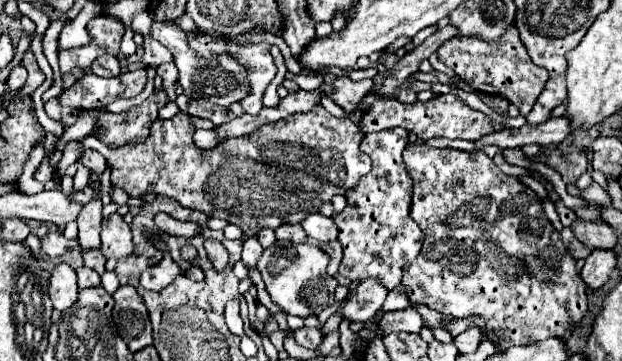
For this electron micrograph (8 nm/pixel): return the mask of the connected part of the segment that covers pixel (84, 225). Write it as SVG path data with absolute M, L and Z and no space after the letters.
M92 200L82 208L76 218L80 250L96 250L100 246L100 222L102 222L102 200Z

